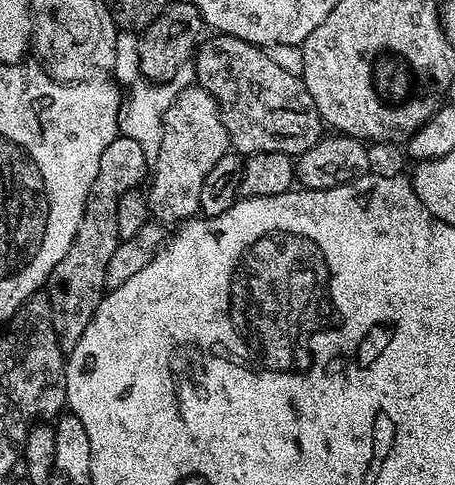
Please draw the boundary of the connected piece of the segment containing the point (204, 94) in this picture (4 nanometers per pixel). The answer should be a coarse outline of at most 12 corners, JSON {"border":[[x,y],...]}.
{"border":[[188,86],[164,111],[146,191],[151,218],[183,224],[230,151],[215,97]]}

